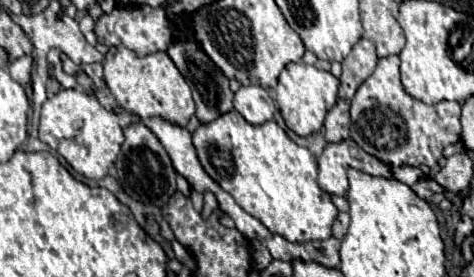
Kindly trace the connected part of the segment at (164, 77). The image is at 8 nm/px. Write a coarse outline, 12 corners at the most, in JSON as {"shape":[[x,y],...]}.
{"shape":[[123,46],[103,60],[105,84],[139,118],[187,126],[191,88],[167,56]]}

